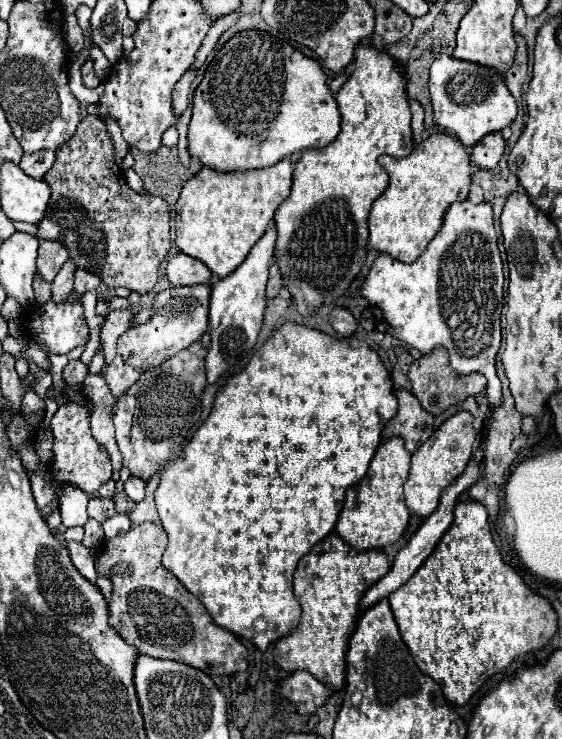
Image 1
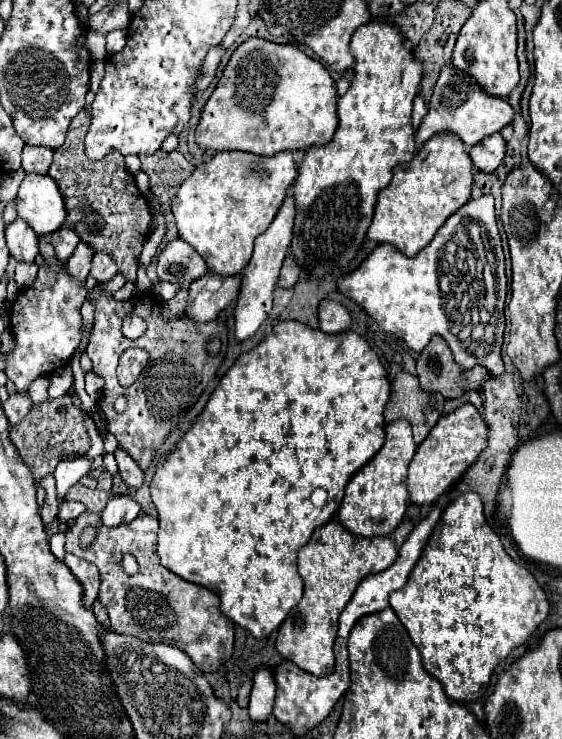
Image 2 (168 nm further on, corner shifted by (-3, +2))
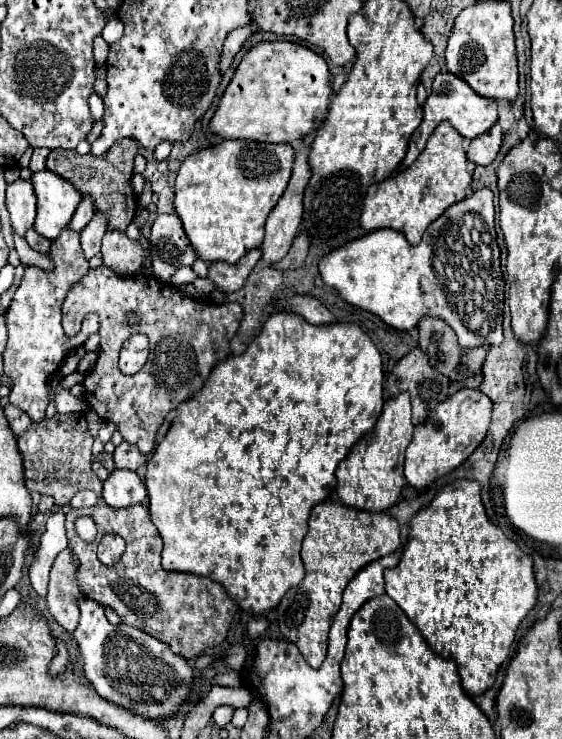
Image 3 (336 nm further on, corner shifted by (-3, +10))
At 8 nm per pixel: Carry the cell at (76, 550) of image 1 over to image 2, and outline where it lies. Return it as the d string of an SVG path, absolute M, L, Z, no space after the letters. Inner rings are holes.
M66 555L64 559L66 567L72 571L72 575L80 581L80 585L84 587L84 603L86 607L92 607L92 603L96 601L96 593L100 587L100 577L98 577L98 569L96 565L76 557L76 555Z

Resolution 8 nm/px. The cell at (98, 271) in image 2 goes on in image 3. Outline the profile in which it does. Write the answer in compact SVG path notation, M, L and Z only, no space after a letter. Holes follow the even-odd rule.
M108 231L102 239L102 259L106 267L112 267L118 275L134 275L142 261L144 253L142 247L136 241L126 239L126 235L120 235L116 231Z

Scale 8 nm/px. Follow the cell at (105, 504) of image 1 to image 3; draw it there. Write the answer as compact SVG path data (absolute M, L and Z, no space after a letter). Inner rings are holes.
M56 413L52 419L44 417L32 423L30 429L20 433L18 449L24 457L24 475L28 491L54 497L56 505L66 505L70 497L82 489L90 489L96 495L102 493L102 481L92 473L92 443L94 437L88 431L82 413Z

